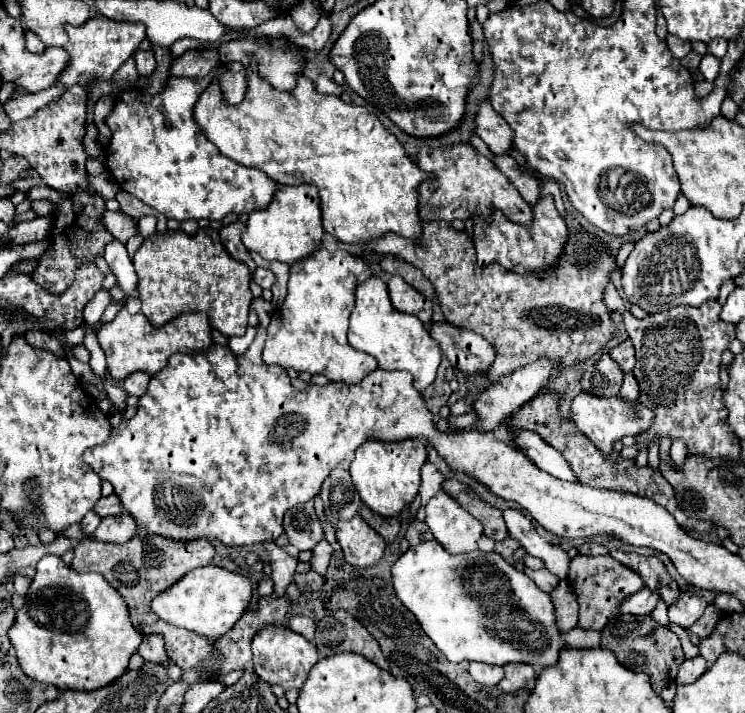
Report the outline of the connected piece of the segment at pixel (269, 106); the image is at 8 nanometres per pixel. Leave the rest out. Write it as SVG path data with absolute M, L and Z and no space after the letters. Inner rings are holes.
M248 67L246 69L246 75L248 75L248 93L246 93L246 99L238 105L228 105L222 101L222 93L220 93L220 87L218 83L214 81L200 97L200 101L196 103L196 109L194 109L194 117L198 121L198 125L202 127L202 131L206 133L206 137L220 149L224 151L224 155L244 167L254 167L254 169L260 169L264 171L270 179L274 179L278 185L302 185L302 183L312 183L318 187L320 191L320 203L322 203L322 223L324 223L324 229L326 233L334 235L338 241L342 243L352 243L352 245L358 245L358 243L368 243L370 239L380 239L384 237L386 233L396 233L400 237L408 237L412 241L420 241L420 235L422 235L422 219L418 215L418 187L424 179L428 179L428 175L422 173L422 169L408 157L408 153L404 151L404 147L398 143L398 139L388 133L384 129L384 125L378 121L378 117L375 114L370 113L368 109L364 107L356 107L356 105L348 105L344 103L340 97L336 95L322 95L318 91L314 91L314 83L306 77L306 75L300 75L298 79L298 85L290 91L276 91L274 87L268 87L268 83L264 83L264 79L260 79L260 75L256 75L256 67Z

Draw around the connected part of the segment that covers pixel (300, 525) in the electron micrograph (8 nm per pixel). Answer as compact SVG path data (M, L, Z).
M314 501L292 507L284 515L284 531L296 549L312 551L324 539L324 529L316 517Z

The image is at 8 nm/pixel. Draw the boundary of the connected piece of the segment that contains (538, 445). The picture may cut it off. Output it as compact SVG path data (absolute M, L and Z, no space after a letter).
M516 431L514 443L520 449L524 449L524 453L546 473L550 473L562 481L570 481L570 483L578 481L576 473L572 471L572 467L564 459L564 455L560 451L556 451L554 447L550 447L548 443L544 443L538 435L534 435L530 431Z

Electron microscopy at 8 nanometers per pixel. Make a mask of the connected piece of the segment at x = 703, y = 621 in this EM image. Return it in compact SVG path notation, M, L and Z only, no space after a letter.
M708 605L708 609L706 609L706 613L694 623L694 625L690 625L688 627L688 631L690 633L694 633L696 637L700 637L700 639L706 639L712 631L714 631L714 627L716 627L716 623L718 623L718 617L722 615L722 611L720 609L716 609L714 605Z

